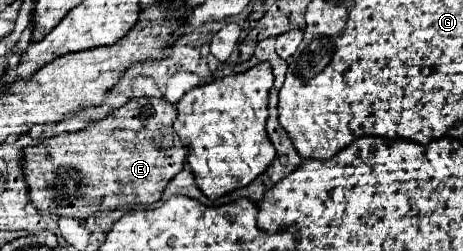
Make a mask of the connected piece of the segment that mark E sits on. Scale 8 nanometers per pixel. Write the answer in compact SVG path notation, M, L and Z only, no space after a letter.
M163 97L129 99L113 115L79 133L63 133L23 149L23 177L39 211L87 219L99 211L151 205L183 169L187 149L173 131L177 109Z

